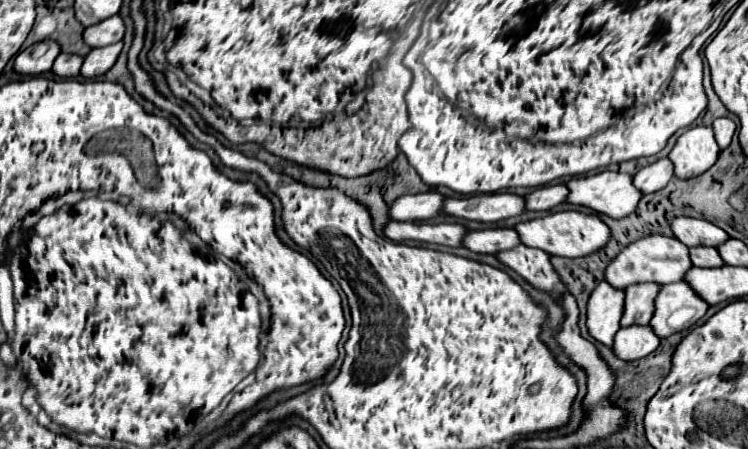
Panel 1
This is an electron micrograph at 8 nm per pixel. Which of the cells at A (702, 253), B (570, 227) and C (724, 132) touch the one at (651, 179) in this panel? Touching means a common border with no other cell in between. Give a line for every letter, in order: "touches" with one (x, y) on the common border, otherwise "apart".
A: apart
B: apart
C: apart

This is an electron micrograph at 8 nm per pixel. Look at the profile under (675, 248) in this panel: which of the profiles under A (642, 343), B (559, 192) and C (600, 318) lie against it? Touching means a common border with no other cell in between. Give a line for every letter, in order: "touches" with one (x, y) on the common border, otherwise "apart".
A: apart
B: apart
C: touches (614, 286)

